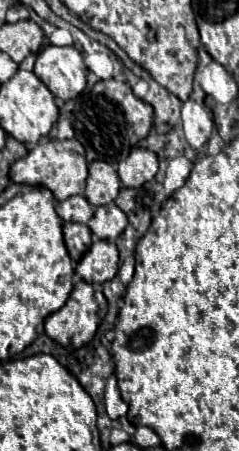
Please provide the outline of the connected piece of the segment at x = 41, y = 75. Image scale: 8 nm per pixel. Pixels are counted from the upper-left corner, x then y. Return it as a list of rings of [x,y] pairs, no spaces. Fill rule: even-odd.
[[[44,47],[36,57],[34,73],[54,97],[64,101],[74,99],[86,87],[86,65],[74,47]]]

